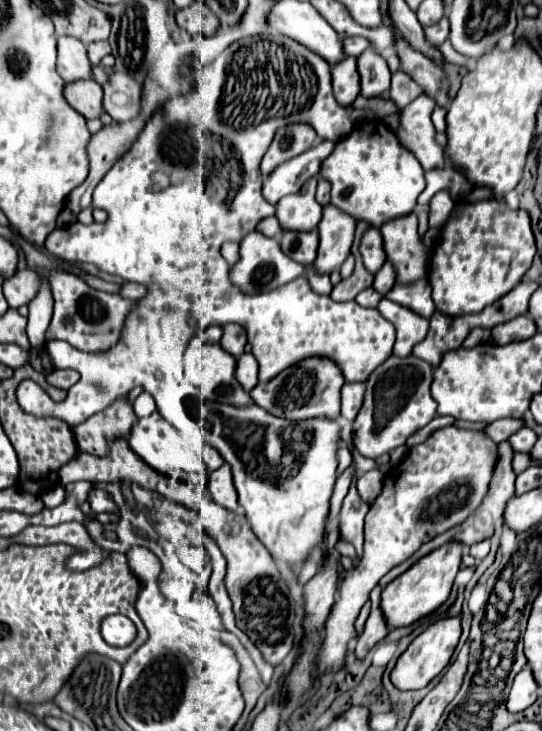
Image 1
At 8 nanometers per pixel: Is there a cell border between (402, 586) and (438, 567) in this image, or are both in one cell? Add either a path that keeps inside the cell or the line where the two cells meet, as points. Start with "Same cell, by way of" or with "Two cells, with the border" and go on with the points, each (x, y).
Same cell, by way of (417, 575)

